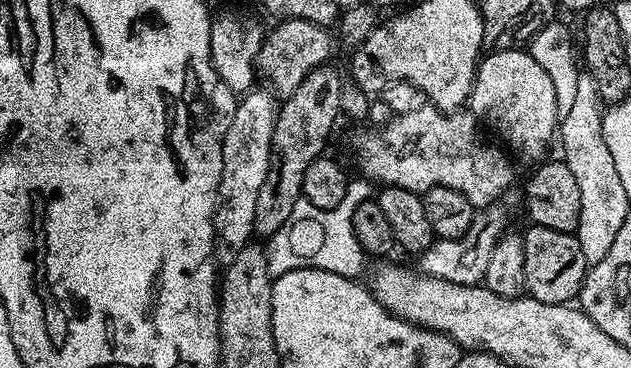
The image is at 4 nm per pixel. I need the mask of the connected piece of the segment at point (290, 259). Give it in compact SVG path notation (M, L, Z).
M352 179L348 183L345 198L341 198L341 206L337 206L333 210L321 210L309 201L299 199L297 206L293 206L293 214L289 214L289 222L285 222L285 226L281 226L281 230L277 230L277 234L270 237L269 243L266 245L267 265L272 277L280 276L289 270L297 270L298 268L320 268L321 270L329 270L352 278L360 275L358 272L363 268L365 253L354 236L353 212L361 203L372 199L373 192L371 193L372 185L366 179L358 179Z

